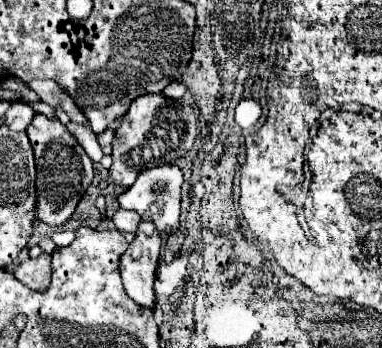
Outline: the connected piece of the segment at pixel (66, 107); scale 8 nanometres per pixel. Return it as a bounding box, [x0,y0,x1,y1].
[30,80,88,124]

